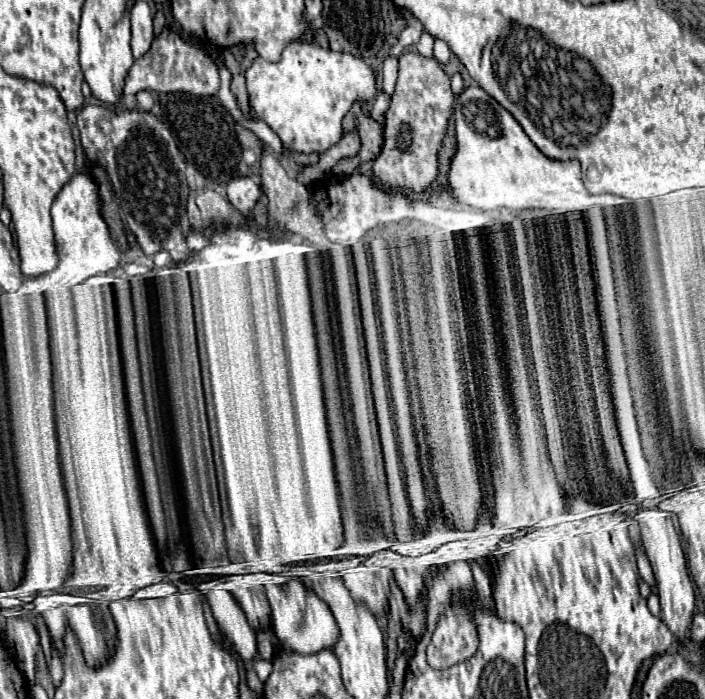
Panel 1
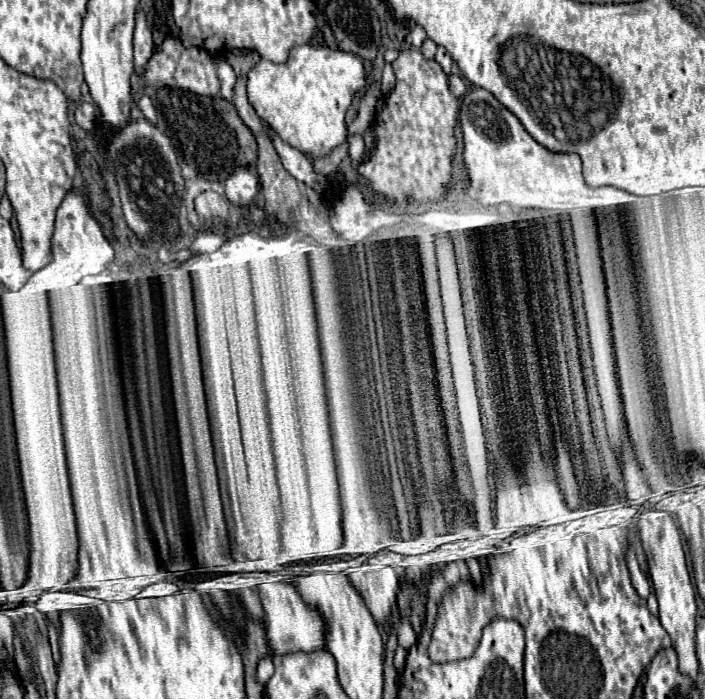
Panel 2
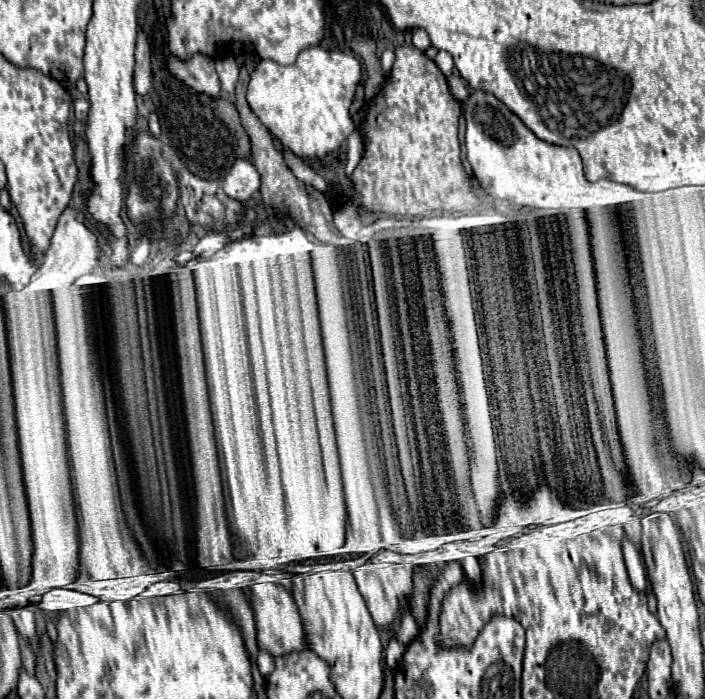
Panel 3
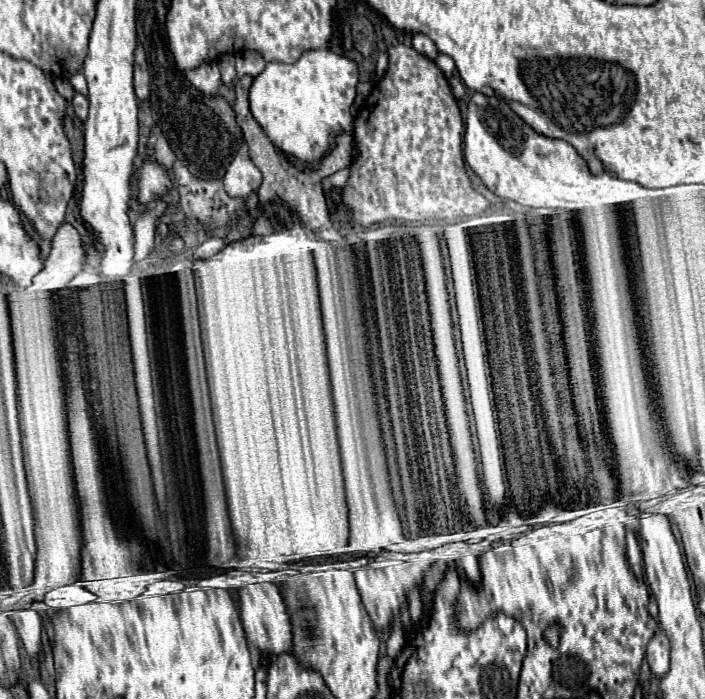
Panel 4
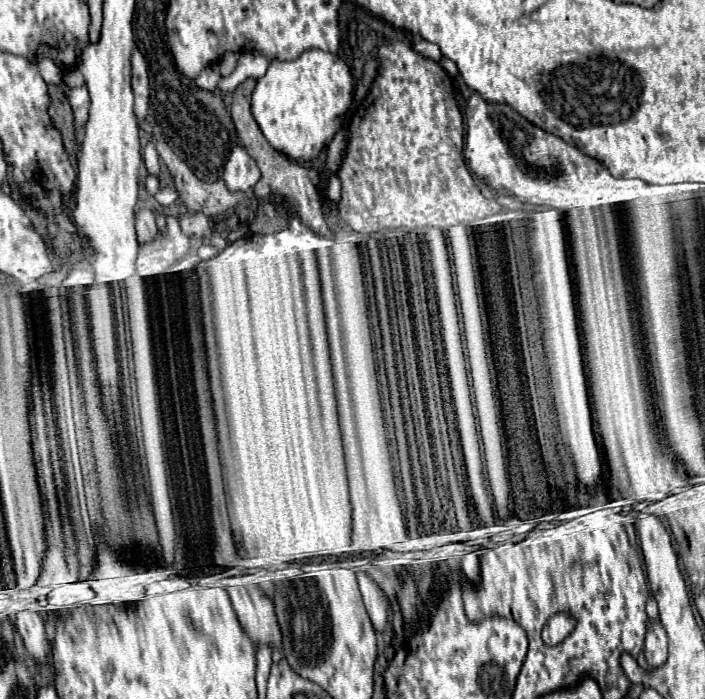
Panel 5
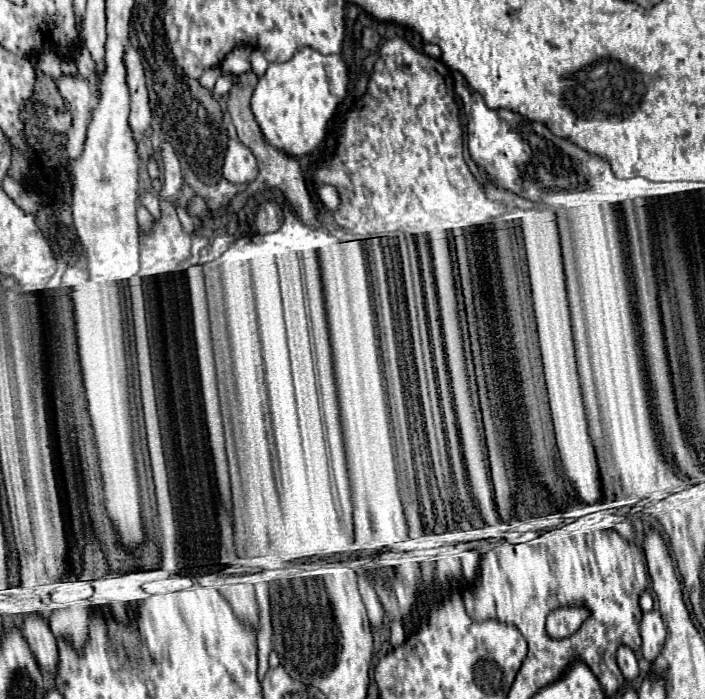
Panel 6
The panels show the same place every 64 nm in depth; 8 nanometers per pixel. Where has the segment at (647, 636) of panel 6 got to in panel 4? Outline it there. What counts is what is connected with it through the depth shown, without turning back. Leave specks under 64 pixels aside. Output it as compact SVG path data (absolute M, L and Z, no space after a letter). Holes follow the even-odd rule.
M662 630L656 632L648 642L646 660L656 676L664 676L668 672L668 638Z

